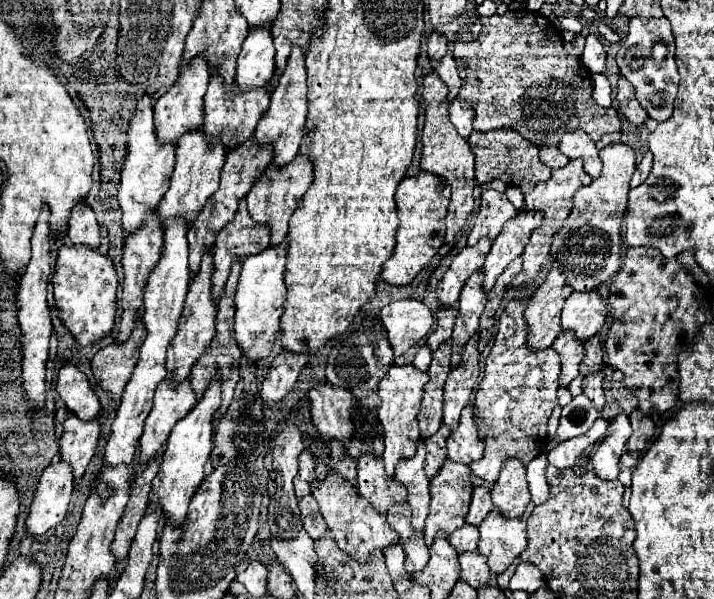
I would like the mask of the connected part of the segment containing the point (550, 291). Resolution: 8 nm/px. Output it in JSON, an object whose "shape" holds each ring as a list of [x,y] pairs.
{"shape":[[[557,262],[553,263],[545,282],[533,292],[525,310],[527,324],[527,346],[533,352],[545,350],[551,346],[559,330],[559,316],[563,302],[573,294],[571,286],[567,286],[565,275]]]}

